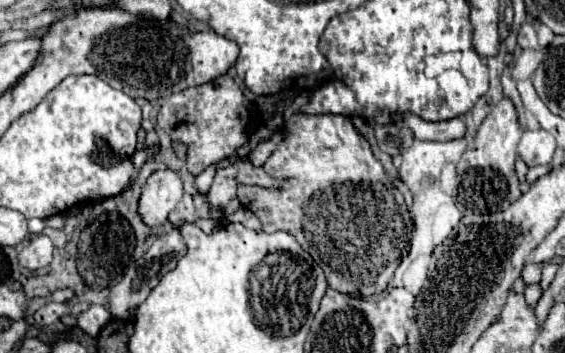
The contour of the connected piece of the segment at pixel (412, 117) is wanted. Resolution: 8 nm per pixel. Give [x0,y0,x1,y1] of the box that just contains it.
[396,114,466,140]

